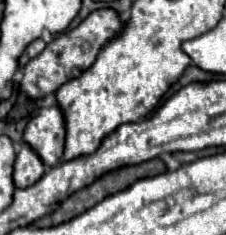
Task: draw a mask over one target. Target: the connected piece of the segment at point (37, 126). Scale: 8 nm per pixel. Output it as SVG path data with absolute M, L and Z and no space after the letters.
M58 104L52 108L42 108L24 130L24 140L38 152L46 166L60 162L60 156L64 154L64 138L66 124Z

